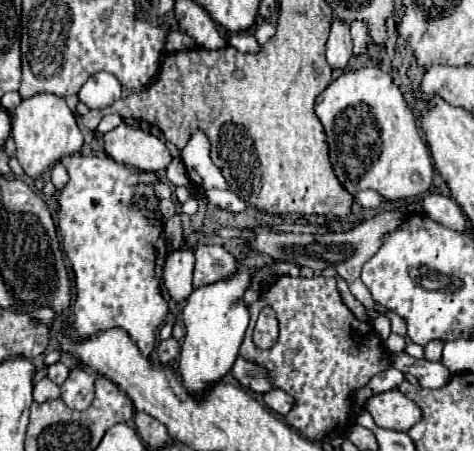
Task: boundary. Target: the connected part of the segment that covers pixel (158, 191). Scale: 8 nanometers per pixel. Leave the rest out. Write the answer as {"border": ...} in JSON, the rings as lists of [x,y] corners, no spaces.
{"border":[[[159,179],[159,181],[155,181],[155,185],[151,185],[151,187],[153,187],[155,195],[157,195],[157,197],[161,197],[161,199],[169,199],[169,197],[173,195],[171,183],[169,183],[167,179]]]}

